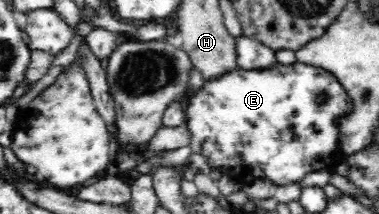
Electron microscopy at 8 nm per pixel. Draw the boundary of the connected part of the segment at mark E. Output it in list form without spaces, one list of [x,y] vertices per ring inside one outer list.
[[[296,61],[294,64],[276,63],[265,69],[224,71],[205,79],[199,89],[191,90],[184,102],[185,122],[190,132],[190,150],[206,158],[211,170],[234,176],[236,180],[272,180],[275,186],[296,184],[312,172],[328,170],[344,159],[341,152],[341,126],[354,113],[354,101],[348,89],[332,71],[324,67]]]

